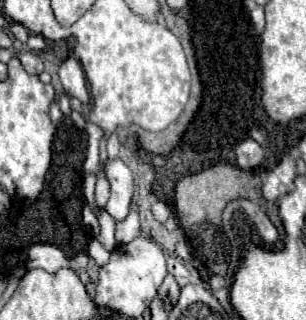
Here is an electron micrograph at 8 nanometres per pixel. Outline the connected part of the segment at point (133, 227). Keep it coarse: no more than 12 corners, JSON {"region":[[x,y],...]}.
{"region":[[131,208],[129,216],[117,224],[119,244],[135,240],[141,234],[139,216]]}

